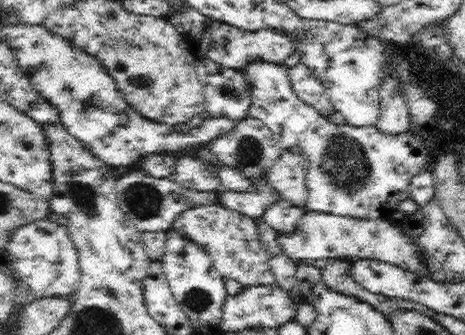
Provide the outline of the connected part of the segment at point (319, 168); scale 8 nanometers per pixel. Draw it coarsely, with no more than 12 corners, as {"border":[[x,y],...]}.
{"border":[[255,61],[250,117],[307,162],[309,211],[379,218],[427,160],[391,137],[324,117],[284,64]]}

